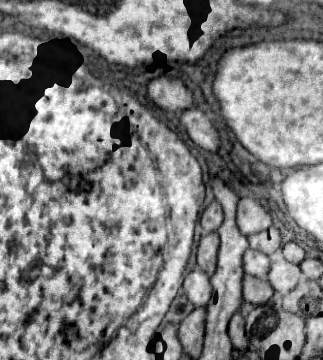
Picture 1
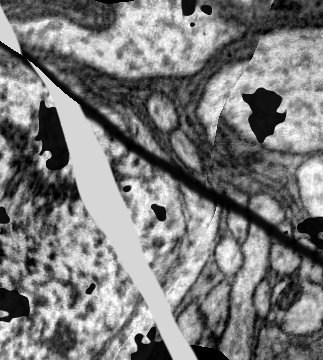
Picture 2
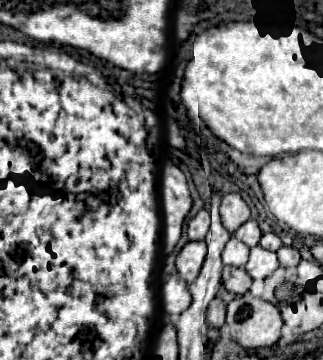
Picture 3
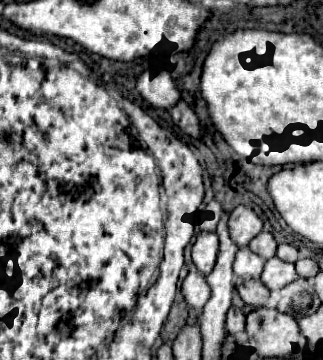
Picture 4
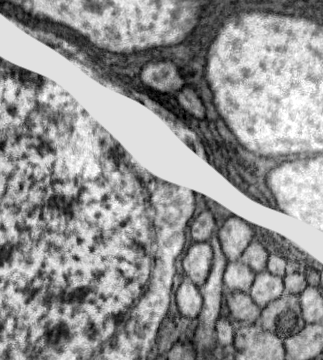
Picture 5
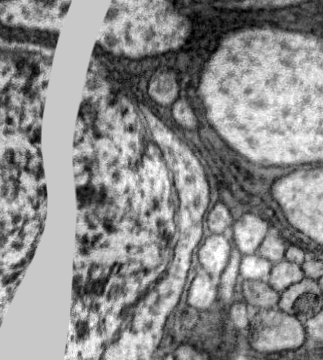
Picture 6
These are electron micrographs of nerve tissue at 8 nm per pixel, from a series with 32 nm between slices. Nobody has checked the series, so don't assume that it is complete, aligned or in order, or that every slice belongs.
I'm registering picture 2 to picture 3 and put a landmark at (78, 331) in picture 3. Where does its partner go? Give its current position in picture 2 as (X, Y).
(56, 327)

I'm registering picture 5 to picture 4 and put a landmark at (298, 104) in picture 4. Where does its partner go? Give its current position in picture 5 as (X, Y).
(305, 93)

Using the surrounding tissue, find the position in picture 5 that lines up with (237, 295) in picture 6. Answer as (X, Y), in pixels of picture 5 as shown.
(220, 306)

